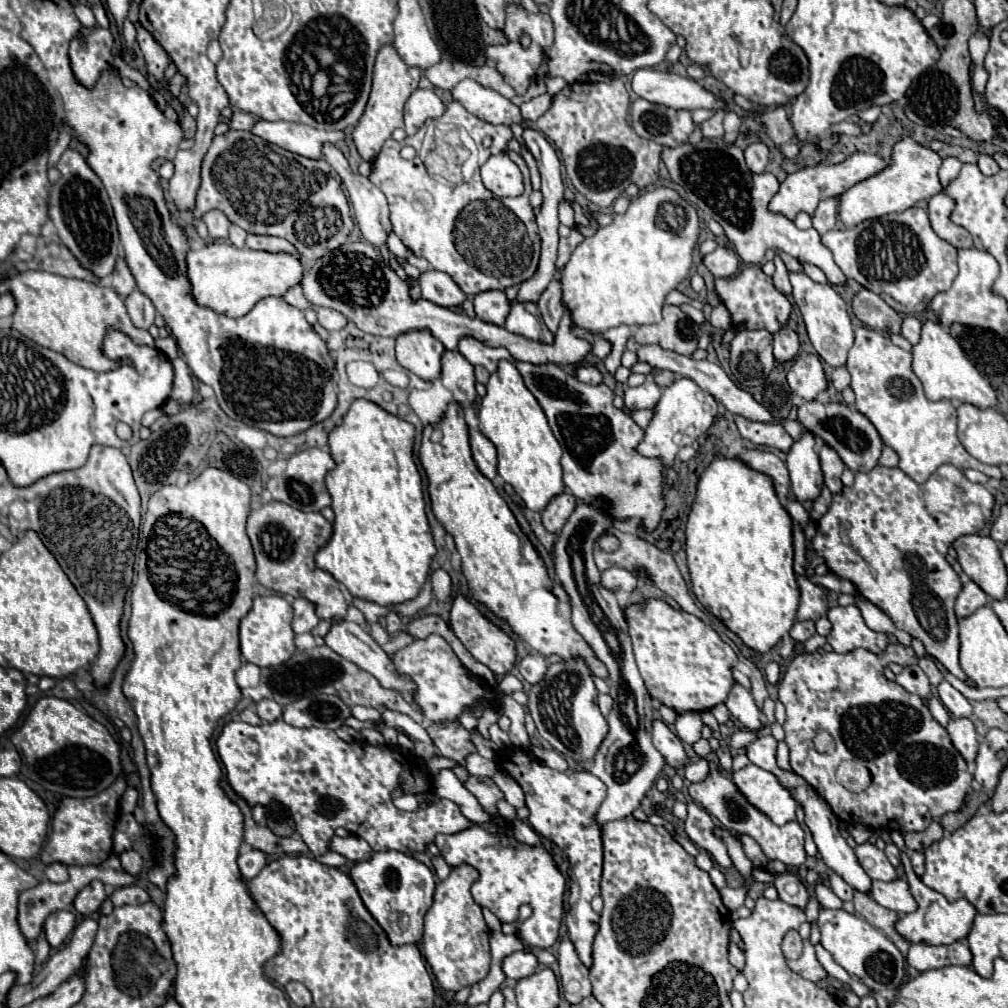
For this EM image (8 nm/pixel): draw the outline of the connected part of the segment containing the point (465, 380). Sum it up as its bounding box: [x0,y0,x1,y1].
[441,350,477,404]

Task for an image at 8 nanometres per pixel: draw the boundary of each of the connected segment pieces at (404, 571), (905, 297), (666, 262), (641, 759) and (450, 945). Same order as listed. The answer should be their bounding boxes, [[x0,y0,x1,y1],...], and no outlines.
[[315,398,435,606],[821,208,957,316],[561,188,699,334],[555,496,665,824],[421,864,491,992]]

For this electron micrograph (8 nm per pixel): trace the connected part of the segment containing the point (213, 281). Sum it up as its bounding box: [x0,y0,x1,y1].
[187,242,305,318]

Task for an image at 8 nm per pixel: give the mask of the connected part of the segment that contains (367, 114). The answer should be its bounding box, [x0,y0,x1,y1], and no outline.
[353,44,425,162]

